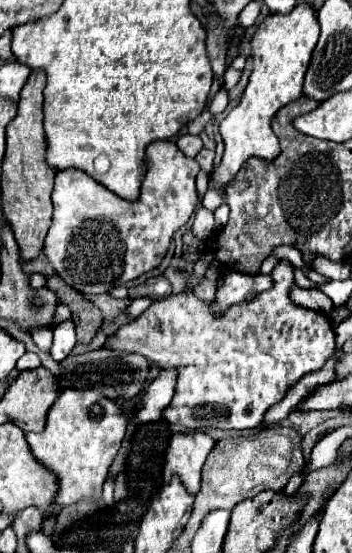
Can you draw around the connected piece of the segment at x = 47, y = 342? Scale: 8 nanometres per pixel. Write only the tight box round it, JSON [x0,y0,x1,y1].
[31,326,51,352]

